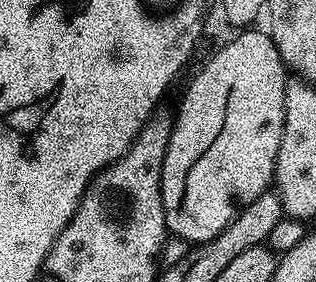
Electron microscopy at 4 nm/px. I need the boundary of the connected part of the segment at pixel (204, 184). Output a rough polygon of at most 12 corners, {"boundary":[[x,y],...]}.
{"boundary":[[239,31],[183,93],[170,236],[198,247],[272,188],[289,70]]}

